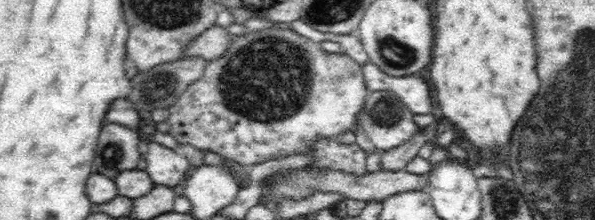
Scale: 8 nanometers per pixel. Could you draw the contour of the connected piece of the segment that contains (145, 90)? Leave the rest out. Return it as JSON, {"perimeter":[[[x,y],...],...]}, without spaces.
{"perimeter":[[[198,57],[179,58],[139,72],[132,80],[132,90],[127,99],[133,107],[139,111],[152,111],[155,108],[169,108],[175,105],[175,101],[191,83],[197,81],[207,65],[208,61]]]}

